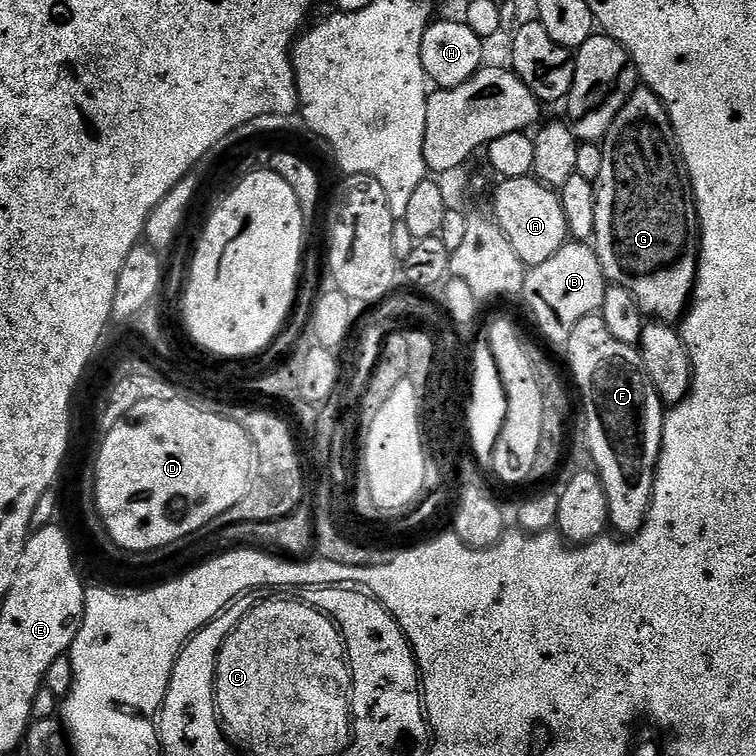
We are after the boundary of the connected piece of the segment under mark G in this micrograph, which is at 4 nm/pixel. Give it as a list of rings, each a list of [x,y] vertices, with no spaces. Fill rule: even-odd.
[[[637,86],[630,94],[630,98],[622,106],[622,110],[616,115],[616,121],[610,126],[607,136],[603,141],[604,157],[602,158],[602,174],[594,181],[596,190],[596,213],[594,214],[594,247],[596,257],[604,271],[604,278],[609,284],[617,284],[630,294],[634,294],[636,301],[640,303],[641,310],[649,317],[665,322],[676,322],[685,315],[690,301],[694,295],[696,286],[696,270],[700,263],[700,215],[696,209],[696,196],[692,193],[692,179],[688,176],[688,170],[684,167],[680,155],[680,145],[676,142],[676,131],[668,117],[668,111],[660,98],[651,90],[643,86]]]

